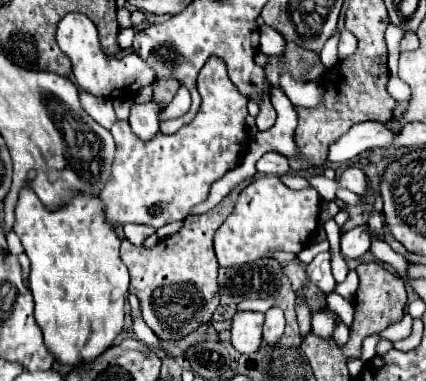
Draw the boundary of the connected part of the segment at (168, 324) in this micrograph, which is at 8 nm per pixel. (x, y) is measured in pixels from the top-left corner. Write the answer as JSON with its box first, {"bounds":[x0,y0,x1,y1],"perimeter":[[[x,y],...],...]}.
{"bounds":[120,178,252,340],"perimeter":[[[246,178],[234,186],[214,210],[202,216],[188,216],[180,232],[160,240],[154,248],[134,246],[128,240],[122,240],[120,256],[130,272],[130,292],[138,296],[142,320],[160,340],[180,340],[188,336],[198,326],[206,324],[218,308],[218,262],[212,238],[224,218],[232,212],[240,192],[250,182],[252,178]]]}

